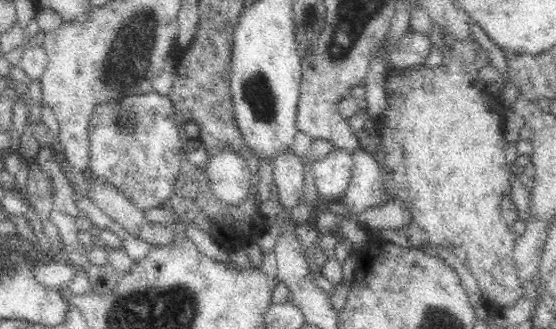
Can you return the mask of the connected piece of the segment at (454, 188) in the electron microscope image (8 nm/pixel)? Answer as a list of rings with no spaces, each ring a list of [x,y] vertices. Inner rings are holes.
[[[444,36],[444,60],[439,67],[421,66],[418,68],[410,68],[408,70],[394,70],[386,75],[385,91],[387,94],[386,100],[388,109],[384,115],[384,133],[381,137],[381,147],[378,153],[374,156],[380,167],[380,175],[382,187],[384,188],[384,197],[386,202],[398,199],[403,201],[409,209],[410,221],[402,228],[374,230],[373,241],[387,242],[402,247],[403,249],[417,249],[418,251],[427,251],[422,245],[434,245],[435,249],[448,251],[470,271],[476,279],[482,292],[483,299],[487,304],[500,305],[500,307],[510,307],[518,302],[518,299],[524,297],[522,287],[516,277],[513,249],[517,240],[514,233],[514,224],[519,220],[518,208],[512,201],[510,178],[513,173],[511,165],[507,163],[504,155],[504,145],[502,143],[502,134],[500,129],[500,119],[498,115],[492,113],[489,103],[489,95],[486,91],[486,85],[480,80],[479,69],[490,66],[490,60],[487,57],[488,53],[478,43],[474,42],[458,42],[454,38]]]

